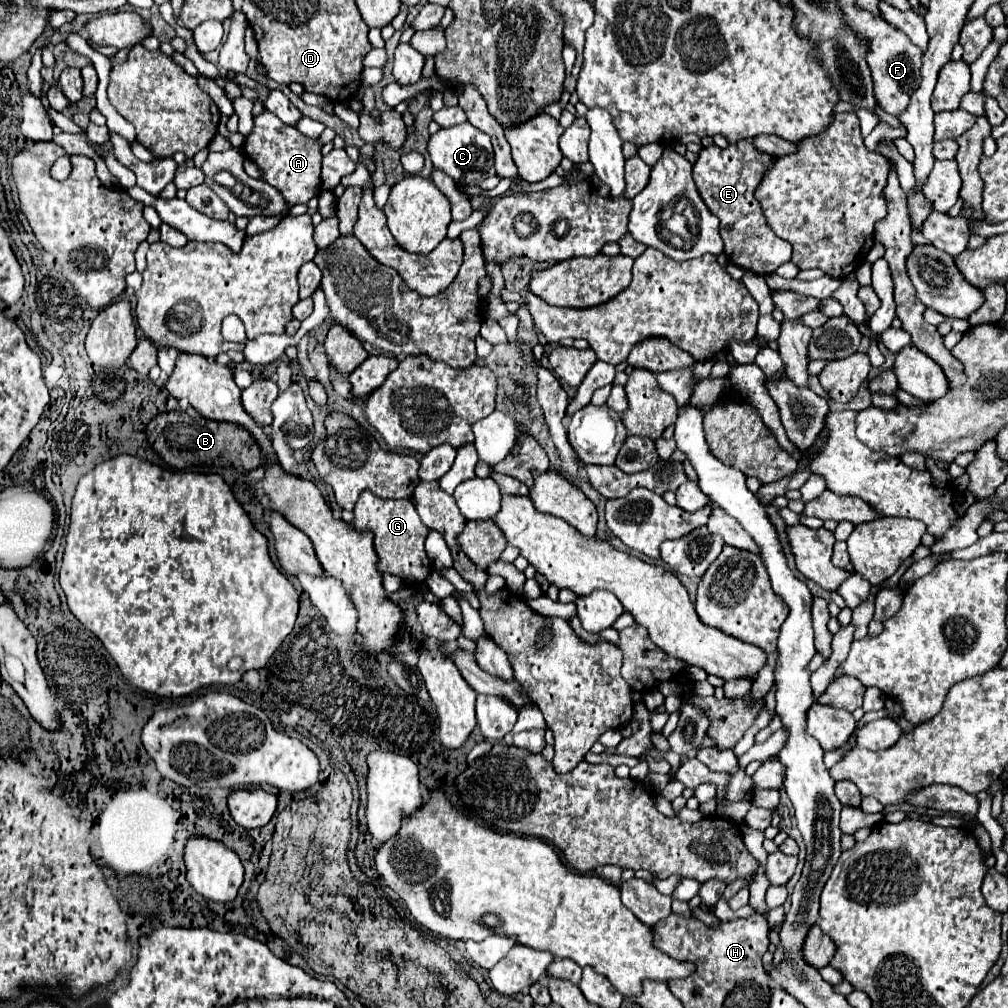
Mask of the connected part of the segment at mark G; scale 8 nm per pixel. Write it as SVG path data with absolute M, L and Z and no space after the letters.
M362 491L354 507L354 527L370 529L374 533L374 549L380 557L380 573L390 573L400 577L408 585L420 585L432 569L432 563L424 551L424 541L428 535L426 525L422 525L414 505L408 499L378 499L370 491Z

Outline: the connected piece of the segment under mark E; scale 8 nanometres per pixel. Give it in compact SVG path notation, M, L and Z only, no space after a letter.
M738 141L726 149L718 149L716 145L702 149L694 165L694 181L698 185L700 197L708 205L710 213L720 219L720 237L726 245L724 253L738 267L758 275L774 273L792 257L792 245L768 229L760 203L754 197L754 191L760 185L764 173L770 169L772 161L774 155L758 151L752 141Z

